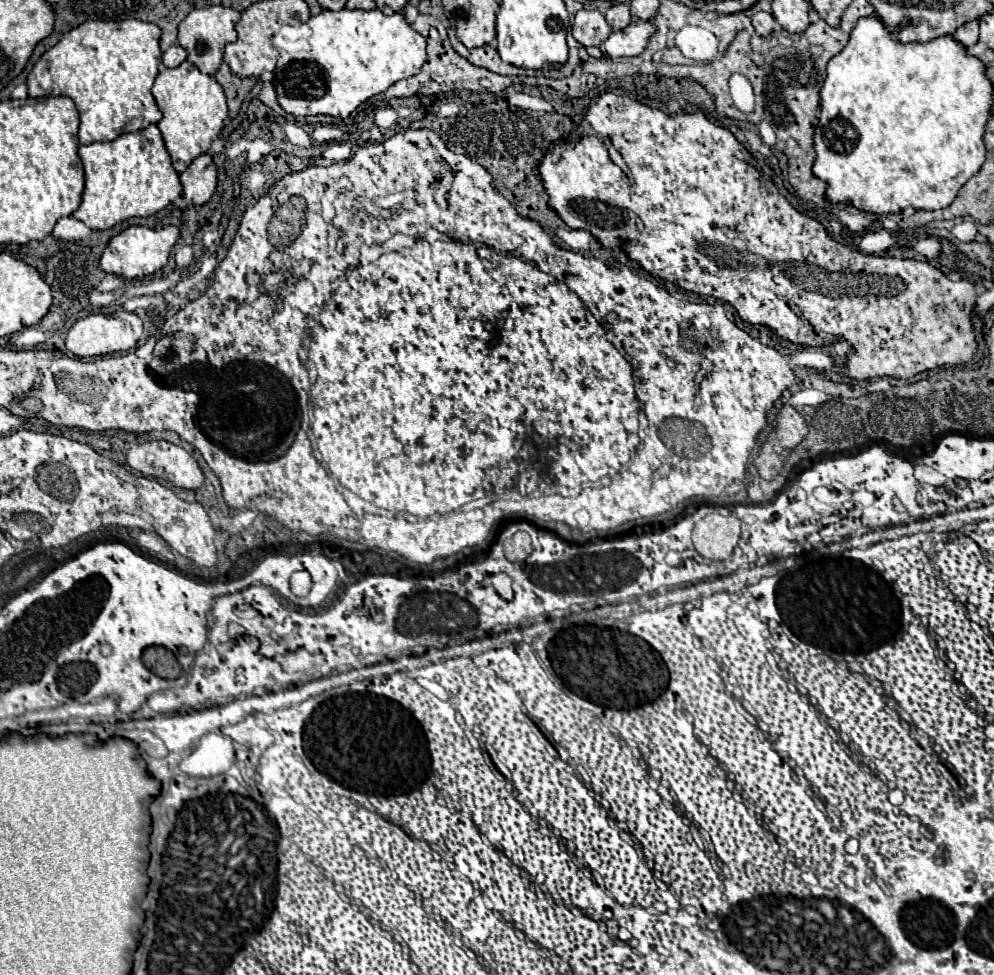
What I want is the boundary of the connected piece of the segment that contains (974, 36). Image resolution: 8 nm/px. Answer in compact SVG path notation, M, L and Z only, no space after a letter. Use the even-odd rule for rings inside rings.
M970 20L970 22L966 22L966 24L962 24L956 32L954 32L954 36L956 36L956 40L960 40L964 46L974 46L976 42L978 42L978 20Z

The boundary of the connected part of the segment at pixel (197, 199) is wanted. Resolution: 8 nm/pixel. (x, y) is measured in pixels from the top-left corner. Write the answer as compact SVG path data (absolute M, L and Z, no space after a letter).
M210 154L198 156L192 166L186 168L186 172L180 174L182 186L184 186L184 198L192 204L204 204L210 200L210 196L216 190L218 184L218 170Z

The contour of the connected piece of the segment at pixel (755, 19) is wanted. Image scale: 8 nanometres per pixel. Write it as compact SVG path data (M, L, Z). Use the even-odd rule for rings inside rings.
M756 12L756 14L752 16L752 26L756 28L756 32L758 32L760 36L770 36L770 34L774 32L776 20L774 20L774 16L768 14L768 12Z

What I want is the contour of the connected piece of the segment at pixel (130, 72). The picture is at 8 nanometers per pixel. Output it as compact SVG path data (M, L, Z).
M142 20L84 22L64 34L28 74L28 92L40 96L68 96L80 114L80 144L114 140L126 132L138 132L162 120L152 96L152 84L160 72L160 28Z

